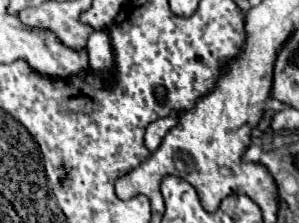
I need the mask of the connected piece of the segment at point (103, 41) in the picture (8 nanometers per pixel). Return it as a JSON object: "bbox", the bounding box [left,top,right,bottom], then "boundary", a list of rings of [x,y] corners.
{"bbox":[88,31,114,73],"boundary":[[[96,31],[88,39],[88,57],[90,57],[90,69],[98,73],[110,71],[114,57],[110,47],[110,37],[106,31]]]}

